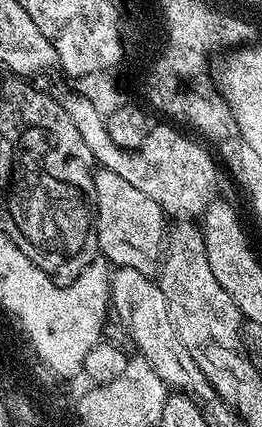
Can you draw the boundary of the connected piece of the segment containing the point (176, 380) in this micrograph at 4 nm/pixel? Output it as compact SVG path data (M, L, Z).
M132 267L113 268L110 273L110 305L122 315L129 342L140 348L137 349L139 356L152 364L165 385L201 402L213 400L212 384L202 375L202 371L198 371L194 359L190 359L190 351L182 347L182 339L178 339L170 323L166 295L149 274Z

